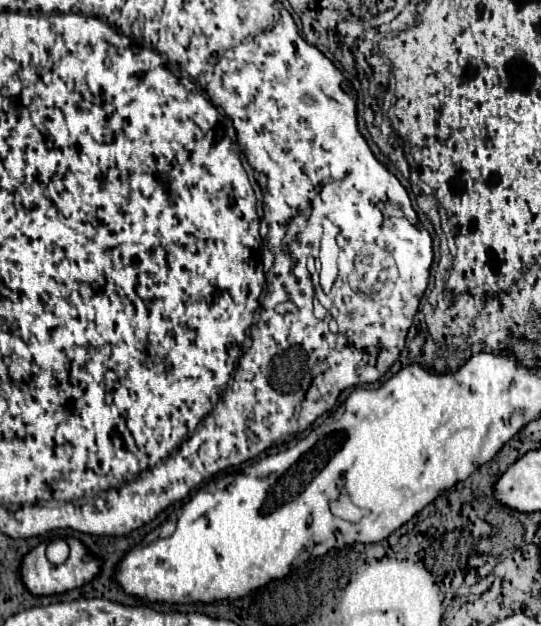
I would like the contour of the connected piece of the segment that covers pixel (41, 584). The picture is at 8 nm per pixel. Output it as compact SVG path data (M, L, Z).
M68 538L68 544L70 544L70 556L64 564L60 566L54 566L48 562L46 558L46 544L38 544L34 550L30 550L22 562L22 568L20 568L20 574L22 574L22 582L24 586L36 594L36 596L50 596L50 594L62 594L66 590L72 590L72 588L78 588L78 586L84 586L88 582L92 582L100 570L102 570L102 560L98 560L94 554L90 554L90 550L76 538Z

